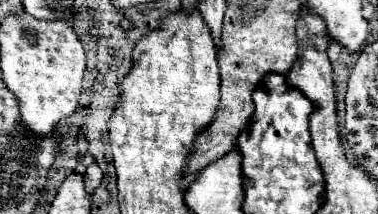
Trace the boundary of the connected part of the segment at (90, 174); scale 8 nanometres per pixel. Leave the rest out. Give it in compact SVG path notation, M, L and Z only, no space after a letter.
M91 164L85 174L87 174L87 190L93 192L103 180L103 170L99 168L99 164Z

